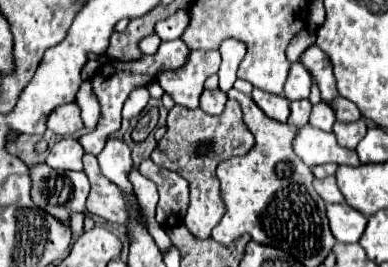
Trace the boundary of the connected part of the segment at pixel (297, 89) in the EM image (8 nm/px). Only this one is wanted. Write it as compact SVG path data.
M293 63L285 81L285 97L289 101L293 99L307 99L309 97L309 89L311 89L313 81L309 71L301 65L301 63Z

